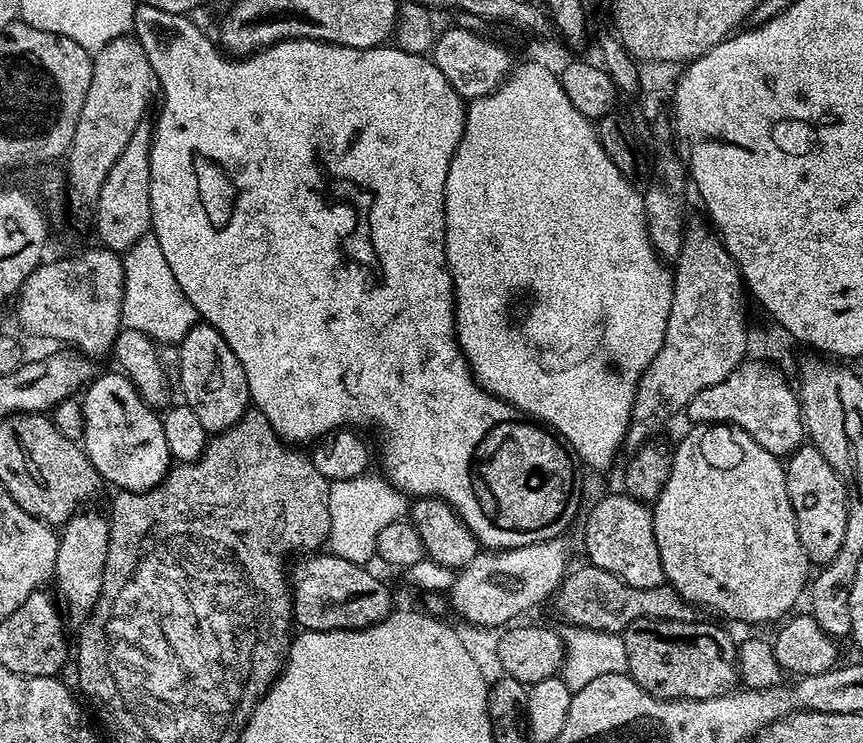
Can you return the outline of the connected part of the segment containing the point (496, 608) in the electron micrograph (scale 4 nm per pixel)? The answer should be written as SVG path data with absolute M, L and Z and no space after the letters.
M557 538L543 540L530 546L521 548L506 548L503 550L481 550L476 557L456 574L450 598L452 608L468 624L477 624L480 628L500 628L511 625L523 612L539 606L543 600L548 601L556 594L560 585L564 583L566 573L569 571L567 539Z

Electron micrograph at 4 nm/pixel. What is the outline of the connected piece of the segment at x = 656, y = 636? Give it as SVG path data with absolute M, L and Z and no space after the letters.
M642 618L630 622L622 637L626 648L627 675L638 686L642 686L651 696L660 700L705 700L724 696L737 687L740 678L738 644L724 628L716 624L699 624L699 619L655 620Z

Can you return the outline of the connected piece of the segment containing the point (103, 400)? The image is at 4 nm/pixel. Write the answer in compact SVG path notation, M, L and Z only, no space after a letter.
M113 370L105 376L97 375L83 389L84 438L82 447L88 453L90 462L96 468L101 481L113 484L113 489L126 492L144 492L160 483L170 467L170 457L166 446L166 434L162 434L162 419L157 409L143 400L138 390L120 370Z

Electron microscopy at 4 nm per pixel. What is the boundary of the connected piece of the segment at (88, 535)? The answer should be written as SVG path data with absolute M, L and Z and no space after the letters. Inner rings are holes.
M81 510L68 519L59 533L60 545L56 559L54 585L60 590L59 599L64 599L63 607L66 616L76 626L83 625L84 621L92 614L98 598L104 589L104 567L108 557L108 532L110 520L107 515L99 516L96 512ZM68 607L68 612L67 608Z

